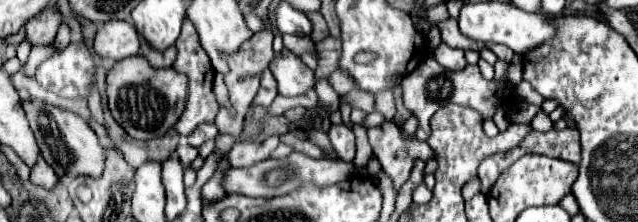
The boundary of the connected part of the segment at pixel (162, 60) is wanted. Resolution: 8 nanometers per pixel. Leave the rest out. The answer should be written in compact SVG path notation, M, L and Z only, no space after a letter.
M141 42L141 54L149 60L151 66L155 66L155 68L167 68L167 66L173 64L173 60L177 56L177 48L171 46L165 52L157 52L147 42Z

